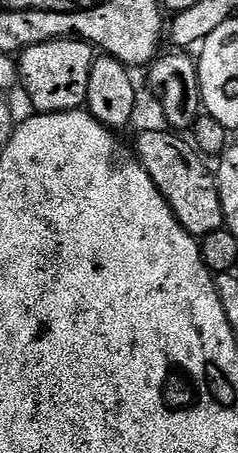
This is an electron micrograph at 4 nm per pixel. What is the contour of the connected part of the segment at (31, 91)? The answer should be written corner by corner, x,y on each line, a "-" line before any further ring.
55,39
41,41
35,45
29,45
27,49
17,54
18,81
20,89
26,92
28,100
34,104
33,112
39,113
71,113
74,109
82,109
88,95
88,75
92,71
92,63
96,56
96,50
88,41
81,39

